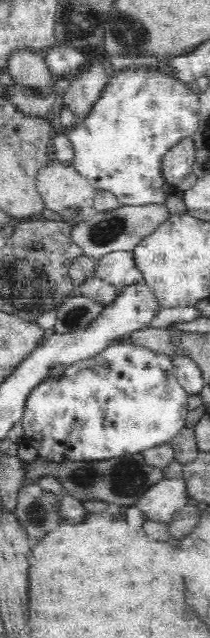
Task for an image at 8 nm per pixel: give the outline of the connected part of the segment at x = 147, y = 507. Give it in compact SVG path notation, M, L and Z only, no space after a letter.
M182 477L163 478L141 496L136 506L147 521L169 523L174 514L187 505L186 480Z

